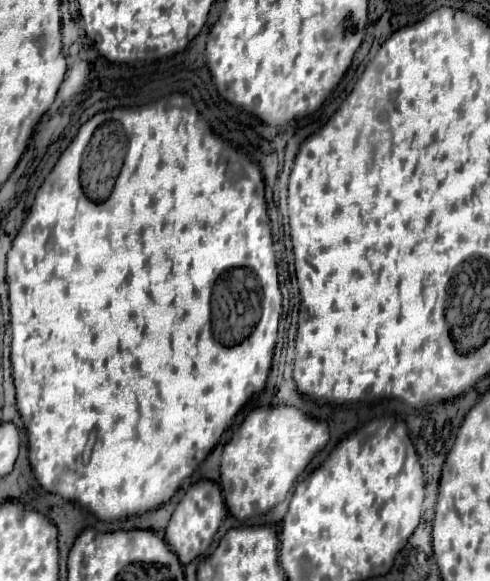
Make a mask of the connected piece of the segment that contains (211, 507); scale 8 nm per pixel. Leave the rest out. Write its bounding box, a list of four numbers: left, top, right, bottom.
[164,479,226,565]

